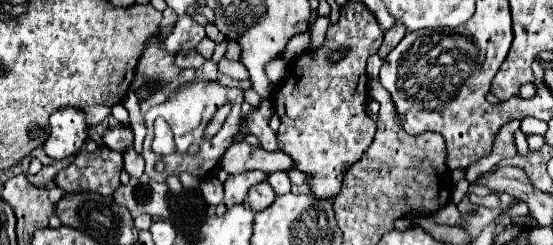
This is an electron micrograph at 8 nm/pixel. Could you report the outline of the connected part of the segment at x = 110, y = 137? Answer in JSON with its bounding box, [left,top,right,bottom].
[103,126,133,152]

